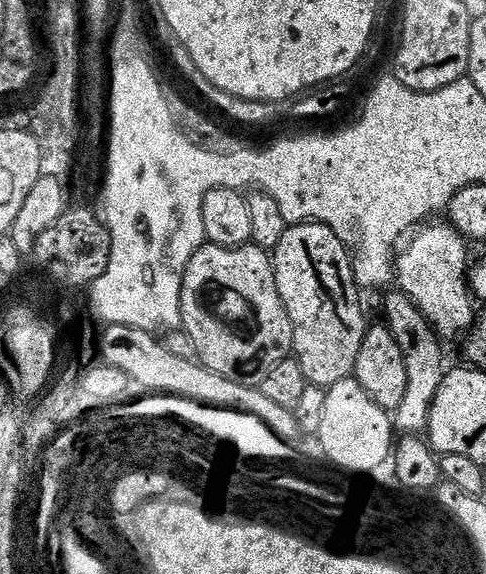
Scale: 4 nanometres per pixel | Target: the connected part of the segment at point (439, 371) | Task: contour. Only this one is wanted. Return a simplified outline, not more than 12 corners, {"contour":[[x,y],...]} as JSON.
{"contour":[[408,295],[386,298],[384,324],[404,352],[408,385],[392,411],[421,435],[447,371],[444,342]]}

